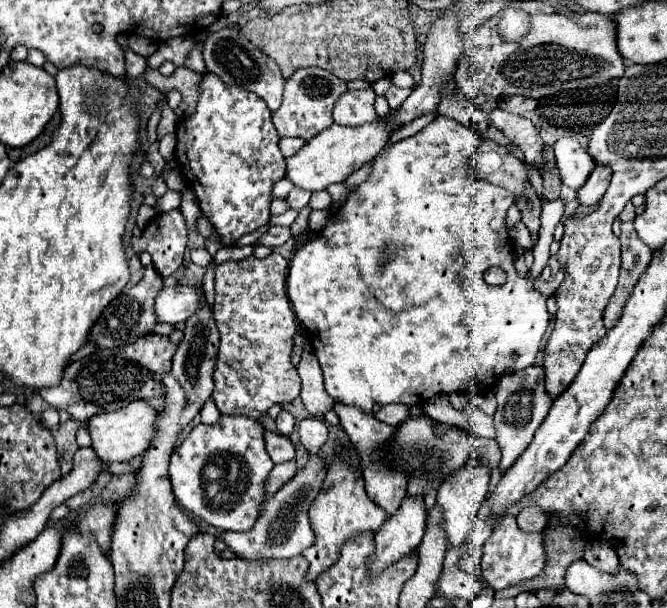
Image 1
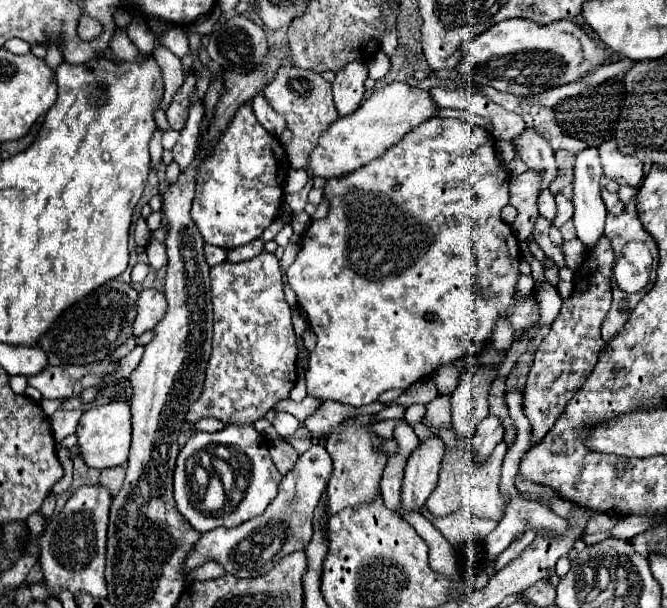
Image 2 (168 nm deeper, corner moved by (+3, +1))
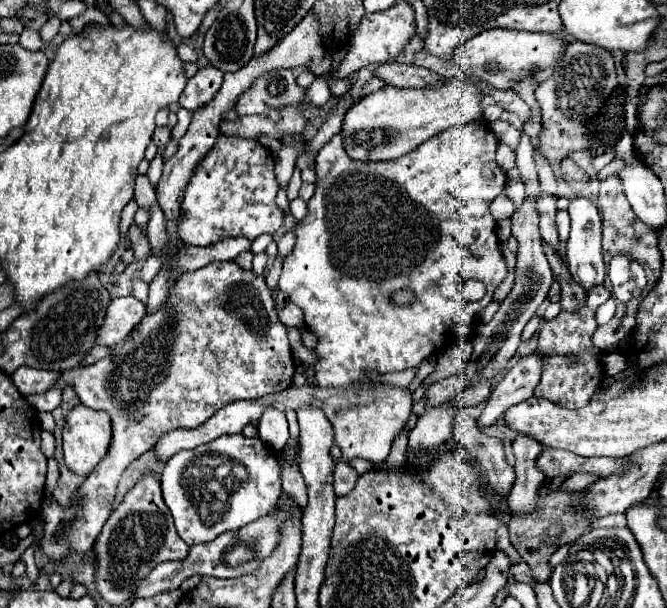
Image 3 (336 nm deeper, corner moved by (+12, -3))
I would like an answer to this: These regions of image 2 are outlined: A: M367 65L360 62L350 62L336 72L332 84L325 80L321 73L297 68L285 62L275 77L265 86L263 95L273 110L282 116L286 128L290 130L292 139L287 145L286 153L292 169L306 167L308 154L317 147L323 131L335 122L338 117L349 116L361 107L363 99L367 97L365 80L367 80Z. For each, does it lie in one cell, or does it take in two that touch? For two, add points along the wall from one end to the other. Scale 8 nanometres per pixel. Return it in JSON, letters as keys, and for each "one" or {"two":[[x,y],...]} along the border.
{"A":{"two":[[332,84],[331,94],[338,116]]}}

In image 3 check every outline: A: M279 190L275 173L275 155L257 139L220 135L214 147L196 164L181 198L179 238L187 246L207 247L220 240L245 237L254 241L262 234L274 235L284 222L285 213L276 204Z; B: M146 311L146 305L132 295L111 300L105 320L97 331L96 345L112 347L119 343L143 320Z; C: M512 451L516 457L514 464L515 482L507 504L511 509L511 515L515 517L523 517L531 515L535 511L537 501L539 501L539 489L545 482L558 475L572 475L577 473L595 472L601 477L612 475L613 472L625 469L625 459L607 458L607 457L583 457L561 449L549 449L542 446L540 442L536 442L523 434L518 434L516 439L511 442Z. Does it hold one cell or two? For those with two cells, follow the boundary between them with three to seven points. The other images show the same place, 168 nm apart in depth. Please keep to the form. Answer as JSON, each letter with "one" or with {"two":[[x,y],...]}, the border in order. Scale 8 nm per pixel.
{"A":"one","B":"one","C":{"two":[[545,447],[539,453],[535,463],[547,480]]}}

